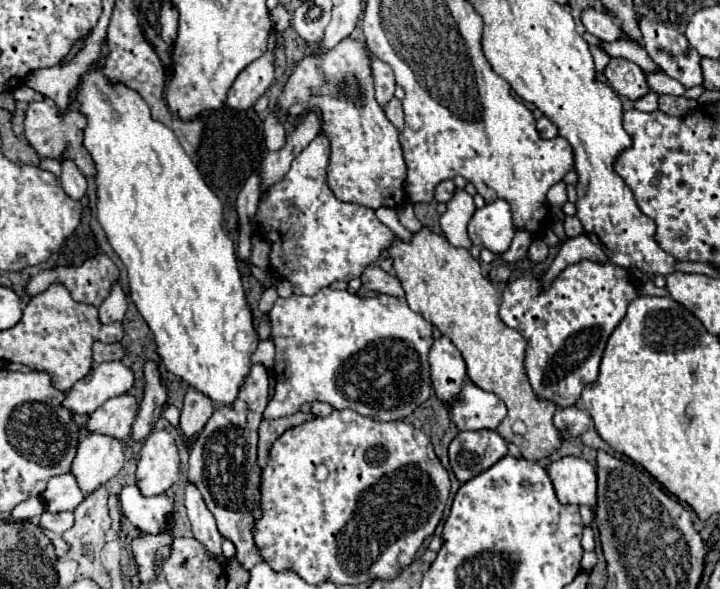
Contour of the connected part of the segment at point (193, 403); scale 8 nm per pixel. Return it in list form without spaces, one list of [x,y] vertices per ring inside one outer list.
[[[191,389],[185,393],[185,401],[183,401],[183,409],[181,409],[181,433],[185,435],[185,449],[189,449],[189,441],[193,439],[193,435],[197,435],[205,423],[209,421],[213,413],[213,403],[201,395],[199,391]]]

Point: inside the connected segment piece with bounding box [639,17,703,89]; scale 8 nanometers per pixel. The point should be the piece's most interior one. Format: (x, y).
(669, 48)

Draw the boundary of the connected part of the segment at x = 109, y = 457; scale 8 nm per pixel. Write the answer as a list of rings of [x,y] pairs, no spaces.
[[[89,433],[77,449],[77,457],[73,459],[71,473],[77,477],[81,491],[91,493],[99,485],[113,479],[123,467],[123,441],[115,437]]]

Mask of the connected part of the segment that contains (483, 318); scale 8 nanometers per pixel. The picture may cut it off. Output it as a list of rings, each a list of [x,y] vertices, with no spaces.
[[[427,227],[415,233],[411,243],[397,239],[389,253],[409,307],[453,341],[467,363],[469,379],[477,387],[493,391],[505,401],[507,417],[497,427],[497,433],[507,443],[515,443],[521,455],[531,461],[545,459],[557,451],[563,443],[561,431],[553,425],[557,407],[553,401],[545,401],[533,393],[525,373],[525,339],[499,319],[499,291],[483,277],[479,261],[473,259],[467,249],[449,245],[445,237]]]

